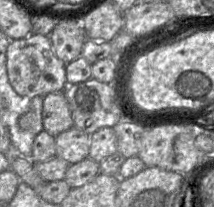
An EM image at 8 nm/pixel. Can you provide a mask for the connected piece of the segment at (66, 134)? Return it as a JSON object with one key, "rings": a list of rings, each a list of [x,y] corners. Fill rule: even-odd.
{"rings":[[[72,127],[55,137],[56,156],[69,165],[82,161],[89,156],[90,135]]]}

